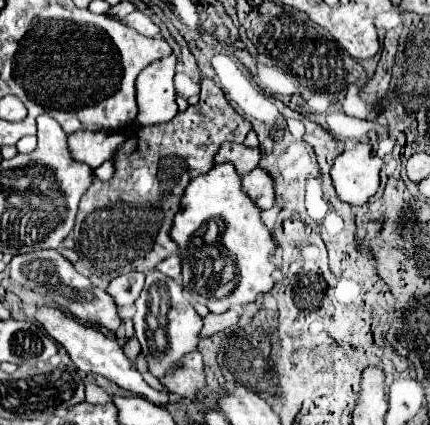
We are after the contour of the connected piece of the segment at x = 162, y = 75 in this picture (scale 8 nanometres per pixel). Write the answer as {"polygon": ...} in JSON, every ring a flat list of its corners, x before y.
{"polygon":[[168,56,140,72,136,80,136,120,142,126,166,122,178,112,174,90,174,66,176,56]]}

